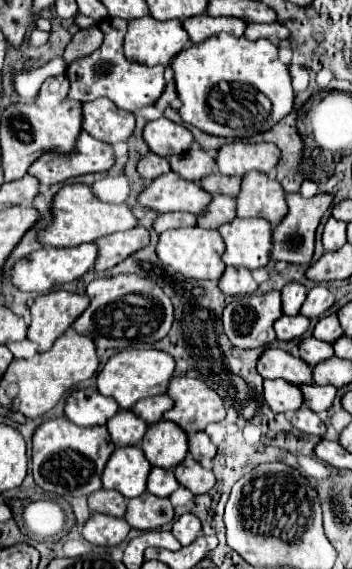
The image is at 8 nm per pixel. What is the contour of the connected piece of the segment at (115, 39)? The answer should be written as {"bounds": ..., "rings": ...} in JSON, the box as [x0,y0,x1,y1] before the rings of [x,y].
{"bounds":[66,19,164,113],"rings":[[[108,19],[106,23],[100,23],[100,29],[104,33],[104,43],[100,49],[96,49],[92,55],[80,57],[74,63],[68,65],[66,77],[70,79],[70,93],[68,99],[88,103],[98,97],[108,97],[116,107],[134,113],[142,107],[154,105],[156,99],[164,91],[164,67],[146,67],[140,63],[132,63],[124,57],[124,35],[126,35],[128,23],[124,19]]]}

